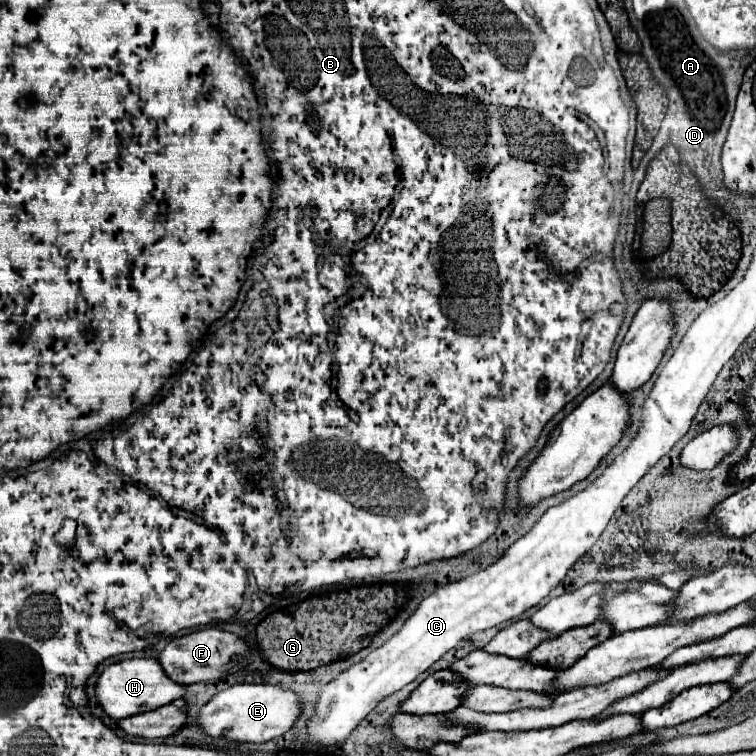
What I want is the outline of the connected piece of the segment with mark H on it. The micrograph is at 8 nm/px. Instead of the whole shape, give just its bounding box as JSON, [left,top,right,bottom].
[95,658,185,720]

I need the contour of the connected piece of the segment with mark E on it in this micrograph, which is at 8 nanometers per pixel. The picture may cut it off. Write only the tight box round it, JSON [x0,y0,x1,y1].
[197,684,301,742]

